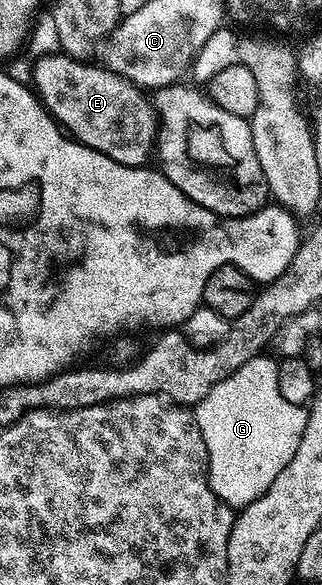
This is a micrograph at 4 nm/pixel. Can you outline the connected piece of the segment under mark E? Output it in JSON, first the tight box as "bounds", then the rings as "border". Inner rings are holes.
{"bounds":[33,51,160,167],"border":[[[61,51],[54,52],[49,57],[37,58],[33,64],[33,88],[50,116],[69,136],[82,145],[108,155],[108,159],[116,159],[116,163],[142,167],[149,162],[146,160],[152,157],[156,149],[160,120],[153,100],[141,88],[107,67],[94,65],[98,63],[77,61],[75,57],[68,57]]]}

